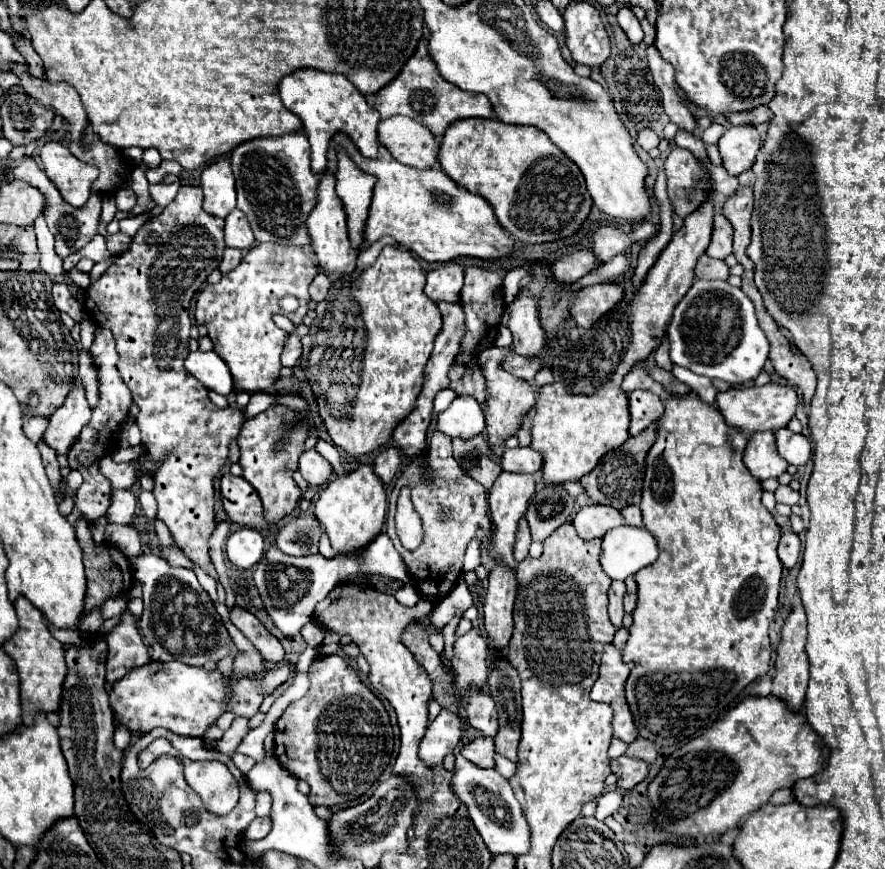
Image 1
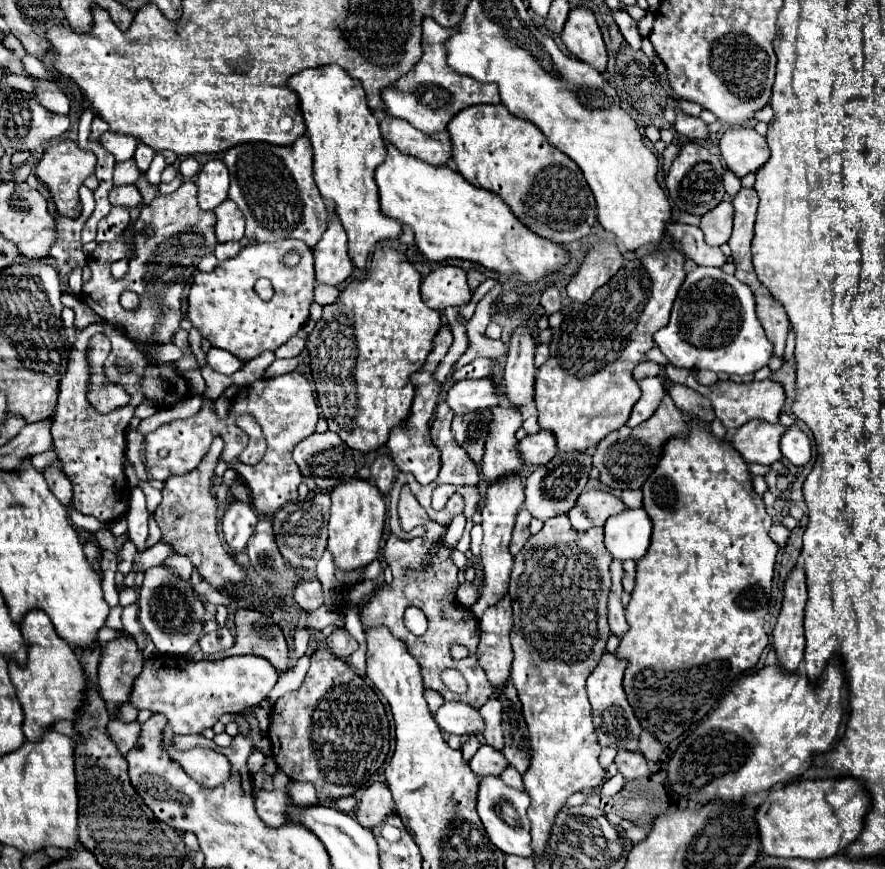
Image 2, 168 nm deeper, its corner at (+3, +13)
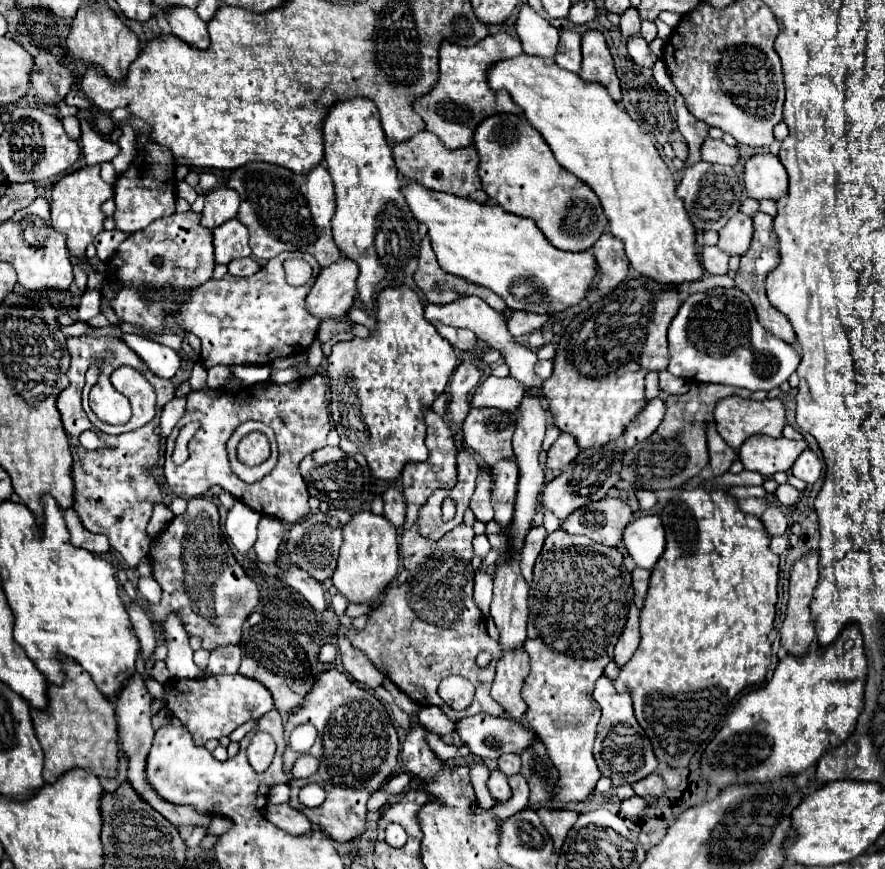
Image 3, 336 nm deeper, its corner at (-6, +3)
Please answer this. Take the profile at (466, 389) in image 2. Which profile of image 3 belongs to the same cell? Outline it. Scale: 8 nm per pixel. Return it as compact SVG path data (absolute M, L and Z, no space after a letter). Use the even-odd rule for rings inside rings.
M488 376L480 386L476 386L472 396L472 408L498 408L514 412L520 406L524 392L524 386L510 376Z

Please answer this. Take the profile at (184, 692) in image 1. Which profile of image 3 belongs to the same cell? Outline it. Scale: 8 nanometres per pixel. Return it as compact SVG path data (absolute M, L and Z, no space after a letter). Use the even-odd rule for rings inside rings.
M224 674L224 676L208 676L200 680L184 680L182 690L178 694L176 682L166 684L168 700L166 706L170 712L188 728L188 732L194 736L194 742L198 746L204 746L210 738L222 738L234 732L238 726L242 726L248 720L262 718L268 710L274 708L272 694L256 680L240 676L240 674Z

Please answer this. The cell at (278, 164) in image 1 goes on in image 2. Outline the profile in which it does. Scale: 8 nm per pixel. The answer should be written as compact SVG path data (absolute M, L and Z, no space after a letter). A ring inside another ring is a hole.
M305 134L299 136L289 146L277 146L267 142L261 142L261 144L247 142L247 144L233 146L231 150L225 152L223 162L227 164L231 174L229 198L237 202L237 206L241 208L247 220L247 230L245 230L247 238L253 238L257 242L275 242L275 240L295 238L305 242L309 248L313 248L319 242L323 230L327 228L327 204L323 204L323 198L313 180L313 150Z

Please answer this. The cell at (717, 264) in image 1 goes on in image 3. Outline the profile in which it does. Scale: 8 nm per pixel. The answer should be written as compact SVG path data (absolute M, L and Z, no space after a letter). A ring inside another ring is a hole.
M704 246L700 252L702 268L708 274L726 274L728 272L728 254L716 246Z

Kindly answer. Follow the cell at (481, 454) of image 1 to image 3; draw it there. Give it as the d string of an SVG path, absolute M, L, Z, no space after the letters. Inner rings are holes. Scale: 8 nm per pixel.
M472 408L468 418L462 424L464 428L464 444L476 452L476 456L494 466L498 460L510 460L514 458L512 452L512 434L516 428L516 414L512 412L500 412L496 408Z

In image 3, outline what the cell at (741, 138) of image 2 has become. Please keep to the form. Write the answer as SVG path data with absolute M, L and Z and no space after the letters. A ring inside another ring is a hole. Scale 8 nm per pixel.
M756 154L744 166L746 192L754 200L778 200L788 190L788 176L774 154Z

